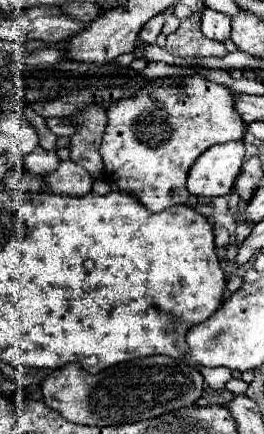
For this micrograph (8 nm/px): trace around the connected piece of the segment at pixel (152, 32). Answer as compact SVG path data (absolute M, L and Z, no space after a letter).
M156 16L156 18L152 18L142 30L140 30L140 40L144 42L144 44L154 44L156 42L156 38L158 38L158 34L160 34L160 30L162 30L162 26L164 26L164 16Z

